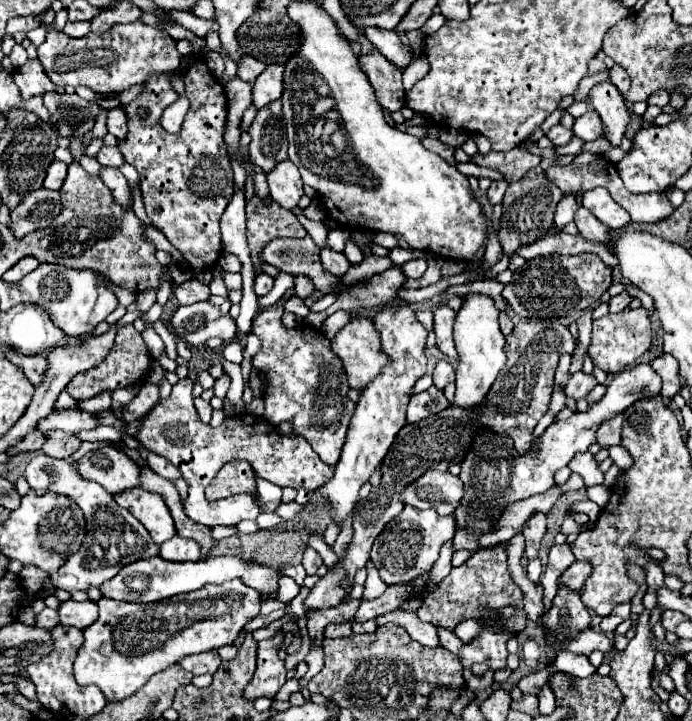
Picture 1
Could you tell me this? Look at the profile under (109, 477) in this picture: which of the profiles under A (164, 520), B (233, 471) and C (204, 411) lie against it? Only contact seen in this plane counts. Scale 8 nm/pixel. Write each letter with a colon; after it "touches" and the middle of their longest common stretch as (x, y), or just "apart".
A: touches (127, 490)
B: apart
C: apart

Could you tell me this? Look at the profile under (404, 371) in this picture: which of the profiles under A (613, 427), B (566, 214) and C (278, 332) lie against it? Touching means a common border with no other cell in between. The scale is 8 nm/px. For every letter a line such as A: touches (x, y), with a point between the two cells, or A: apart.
A: apart
B: apart
C: touches (345, 434)

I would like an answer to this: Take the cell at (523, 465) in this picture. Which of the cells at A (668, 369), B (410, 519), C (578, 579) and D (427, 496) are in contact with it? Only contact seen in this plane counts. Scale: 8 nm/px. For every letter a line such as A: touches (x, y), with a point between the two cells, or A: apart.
A: touches (659, 377)
B: touches (456, 526)
C: apart
D: touches (463, 494)

